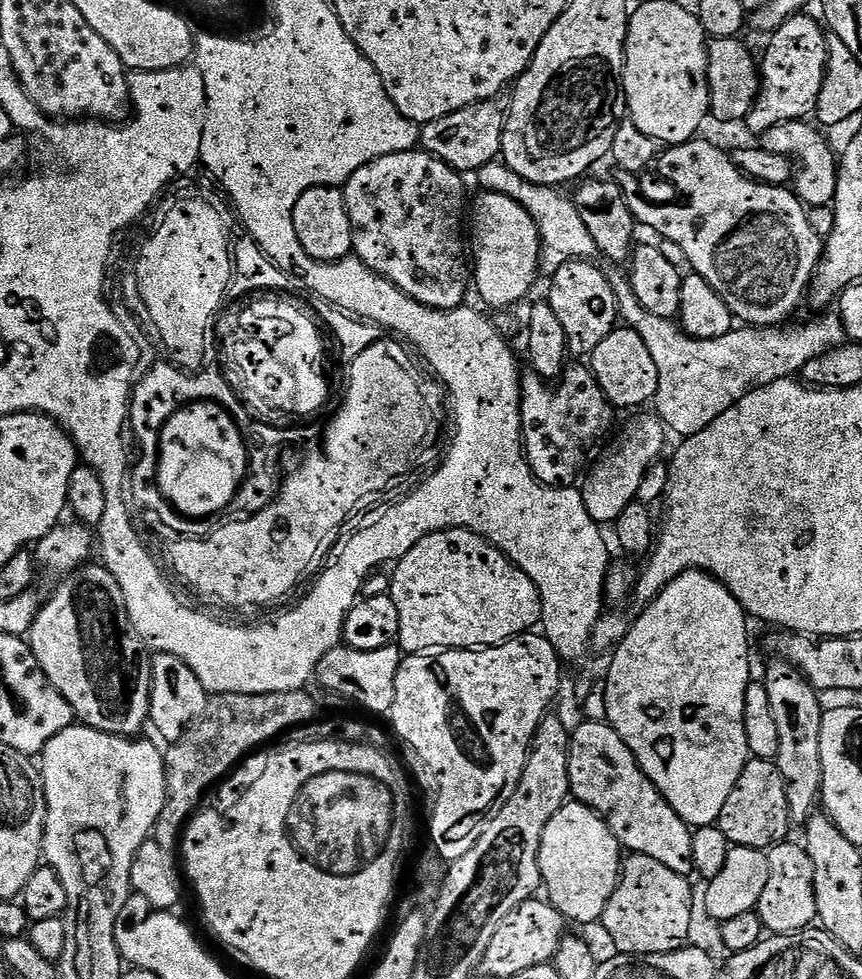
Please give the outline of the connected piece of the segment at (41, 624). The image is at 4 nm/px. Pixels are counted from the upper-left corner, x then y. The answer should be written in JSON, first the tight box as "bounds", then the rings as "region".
{"bounds":[30,566,152,738],"region":[[[83,566],[61,580],[55,592],[45,602],[30,633],[30,647],[38,658],[38,666],[46,678],[66,698],[79,723],[105,732],[111,736],[136,738],[149,723],[150,698],[152,697],[152,656],[150,649],[141,642],[128,617],[126,602],[118,582],[107,568]]]}

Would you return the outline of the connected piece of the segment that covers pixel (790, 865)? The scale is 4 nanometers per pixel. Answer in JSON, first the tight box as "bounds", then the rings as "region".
{"bounds":[755,843,817,936],"region":[[[792,843],[778,844],[768,852],[770,878],[766,878],[766,890],[762,890],[762,898],[755,906],[765,929],[778,936],[805,931],[811,925],[808,923],[817,919],[814,862],[810,862],[810,854],[805,850],[803,843]]]}

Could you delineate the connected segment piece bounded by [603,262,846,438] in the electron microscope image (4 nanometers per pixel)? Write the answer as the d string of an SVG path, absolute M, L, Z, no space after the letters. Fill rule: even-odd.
M608 262L603 265L603 270L614 290L619 319L646 342L646 350L650 350L650 358L654 358L654 366L658 366L655 415L660 417L669 433L677 432L680 438L706 430L714 418L730 410L730 406L737 404L753 388L803 373L806 362L837 348L846 340L844 326L836 314L812 320L805 328L740 326L722 334L722 338L699 340L689 336L676 320L650 314L650 310L638 302L631 279L619 265Z

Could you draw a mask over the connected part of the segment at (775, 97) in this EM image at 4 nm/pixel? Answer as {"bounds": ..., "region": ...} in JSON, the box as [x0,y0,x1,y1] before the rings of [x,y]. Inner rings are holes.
{"bounds":[746,14,828,138],"region":[[[812,14],[792,16],[767,37],[768,49],[759,65],[760,92],[746,117],[746,125],[756,138],[763,137],[764,132],[774,126],[804,120],[815,113],[824,68],[828,65],[828,41],[821,21],[808,15]]]}

